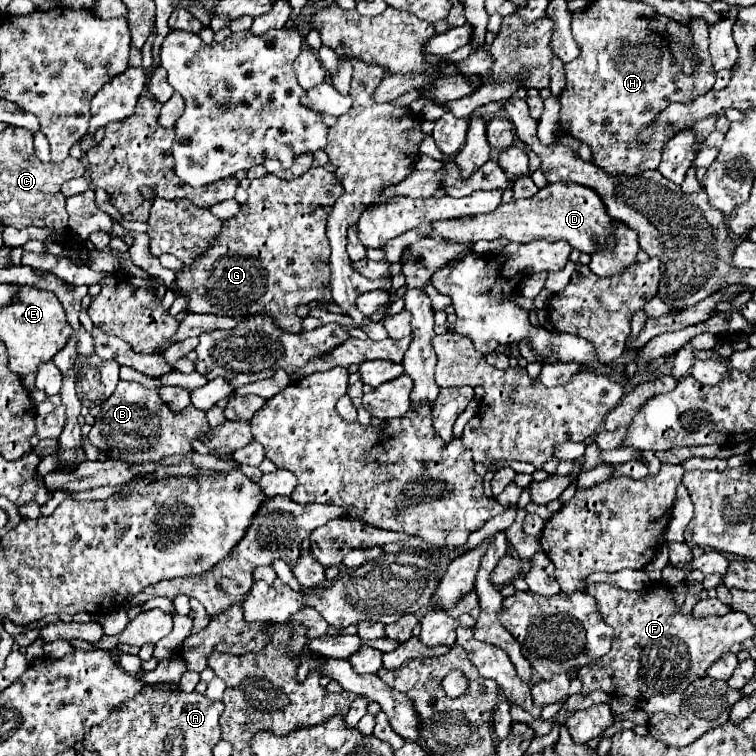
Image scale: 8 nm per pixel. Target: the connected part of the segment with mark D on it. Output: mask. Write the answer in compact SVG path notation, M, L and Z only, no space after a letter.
M550 183L528 199L502 203L492 213L436 221L430 237L438 241L448 239L462 243L476 243L480 239L494 241L500 237L506 237L508 241L516 243L530 243L538 239L568 241L572 249L592 255L594 251L598 251L598 247L614 247L614 225L616 221L606 215L602 199L598 199L598 193L590 191L590 187L582 187L578 183Z

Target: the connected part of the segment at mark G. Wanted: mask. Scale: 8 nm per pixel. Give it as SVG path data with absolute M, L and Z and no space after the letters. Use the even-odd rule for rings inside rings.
M312 167L310 171L306 171L306 175L300 175L300 177L294 177L290 181L284 181L276 175L264 175L260 179L252 179L250 187L248 187L248 201L242 205L242 211L228 219L224 225L224 233L214 241L212 249L200 257L196 263L192 263L190 267L184 265L184 271L182 273L176 273L176 285L182 289L182 293L186 293L190 297L190 303L188 303L188 311L192 313L214 313L214 315L230 315L230 317L238 317L238 315L256 315L256 313L266 313L274 319L274 323L278 327L282 327L284 331L288 333L300 333L300 327L302 327L302 319L296 315L296 307L302 305L302 303L308 303L308 301L320 301L320 303L334 303L332 299L332 287L330 287L330 247L328 247L328 237L326 237L326 219L328 219L328 213L336 201L336 197L342 193L342 189L338 187L338 183L334 181L334 175L330 171L326 171L324 167Z

